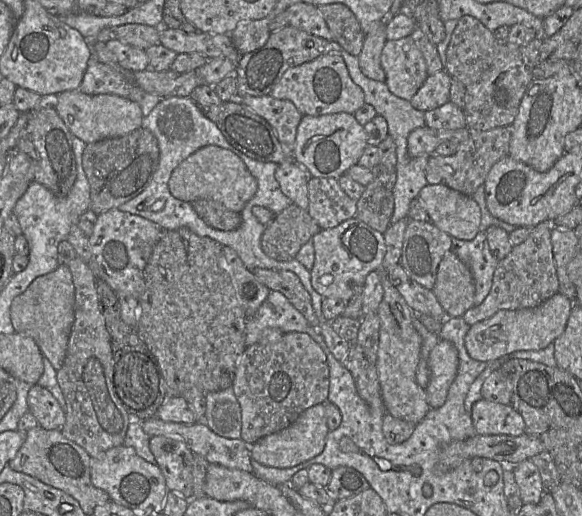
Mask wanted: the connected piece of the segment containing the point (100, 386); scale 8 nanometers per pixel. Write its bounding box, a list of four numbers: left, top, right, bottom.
[57,257,130,457]

